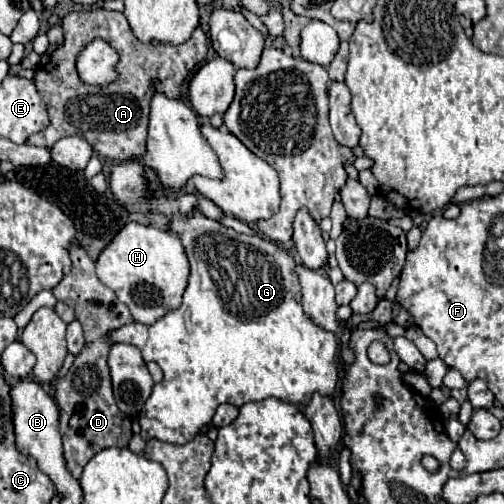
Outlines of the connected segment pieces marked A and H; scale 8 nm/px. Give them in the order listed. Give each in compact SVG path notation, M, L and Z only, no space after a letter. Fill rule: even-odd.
M102 8L90 12L70 12L62 18L60 28L64 30L64 42L52 52L52 58L46 64L40 64L34 72L34 84L48 106L50 124L42 132L30 136L28 144L52 148L64 136L82 136L102 158L142 158L146 152L148 114L154 88L170 98L180 98L182 80L198 62L206 58L206 34L202 28L196 28L192 38L180 46L162 42L144 44L134 36L122 12ZM94 38L108 40L120 54L120 62L116 66L120 76L108 86L82 84L76 72L78 52ZM152 78L158 78L160 82L154 86Z
M128 222L114 240L98 254L96 274L102 284L114 290L120 302L124 302L136 322L154 324L166 312L174 310L182 302L182 294L188 284L188 258L176 234L138 222Z

